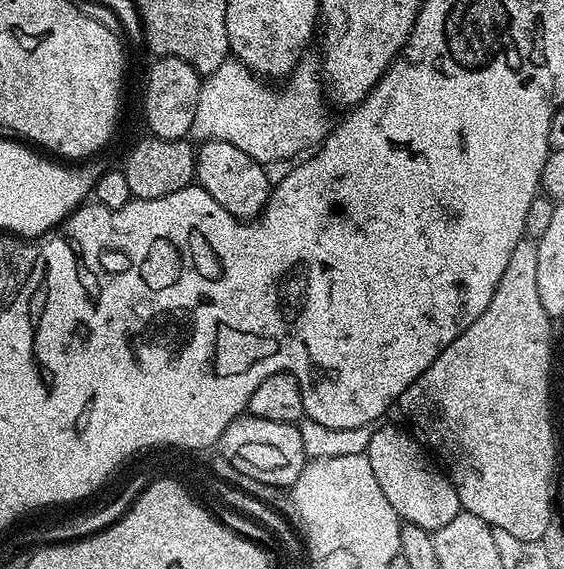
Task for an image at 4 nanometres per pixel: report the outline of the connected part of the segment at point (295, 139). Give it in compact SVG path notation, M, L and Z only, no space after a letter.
M235 57L225 59L218 69L214 69L200 84L198 97L198 113L194 113L194 125L191 134L200 135L201 140L221 139L230 141L230 145L238 145L242 153L246 153L261 165L276 163L279 159L292 159L299 151L304 151L308 146L323 143L325 135L330 130L330 122L324 116L324 99L320 96L320 83L312 71L297 70L287 80L288 87L275 91L267 87L265 80L256 72L251 71L244 63Z

